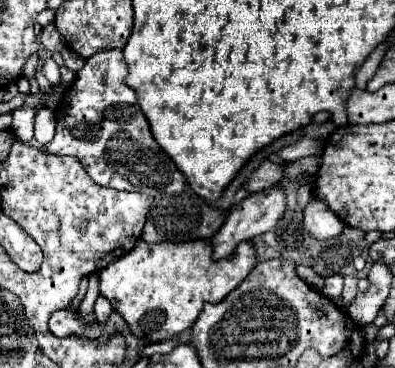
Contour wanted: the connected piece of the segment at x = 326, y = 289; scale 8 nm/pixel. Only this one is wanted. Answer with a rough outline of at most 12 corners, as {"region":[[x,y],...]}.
{"region":[[329,276],[321,294],[337,302],[343,290],[343,278]]}

